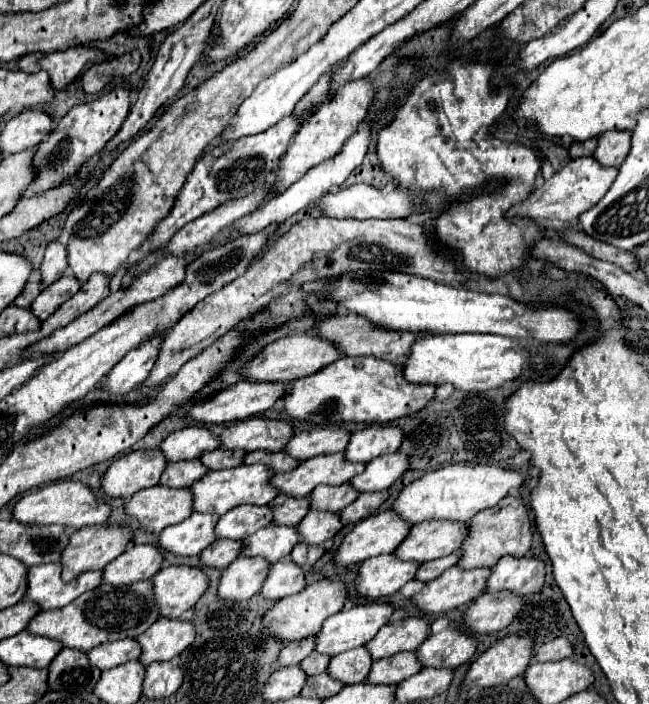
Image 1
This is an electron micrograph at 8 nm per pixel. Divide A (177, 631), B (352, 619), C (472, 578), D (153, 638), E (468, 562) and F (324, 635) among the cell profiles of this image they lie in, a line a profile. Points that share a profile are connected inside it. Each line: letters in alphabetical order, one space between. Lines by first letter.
A D
B F
C
E

